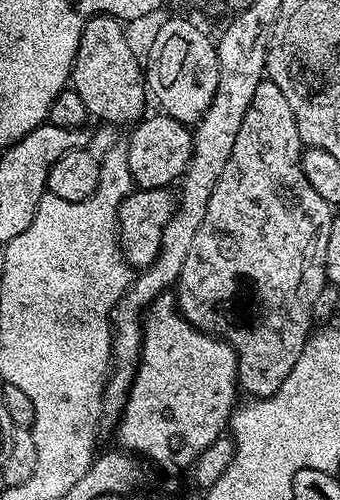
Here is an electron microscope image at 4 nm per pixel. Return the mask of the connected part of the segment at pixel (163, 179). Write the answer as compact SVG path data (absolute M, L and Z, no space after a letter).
M156 114L142 118L130 130L134 131L130 133L129 140L124 144L127 149L127 165L131 165L131 177L134 184L143 191L156 187L168 188L176 184L185 174L193 156L192 130L167 114Z

